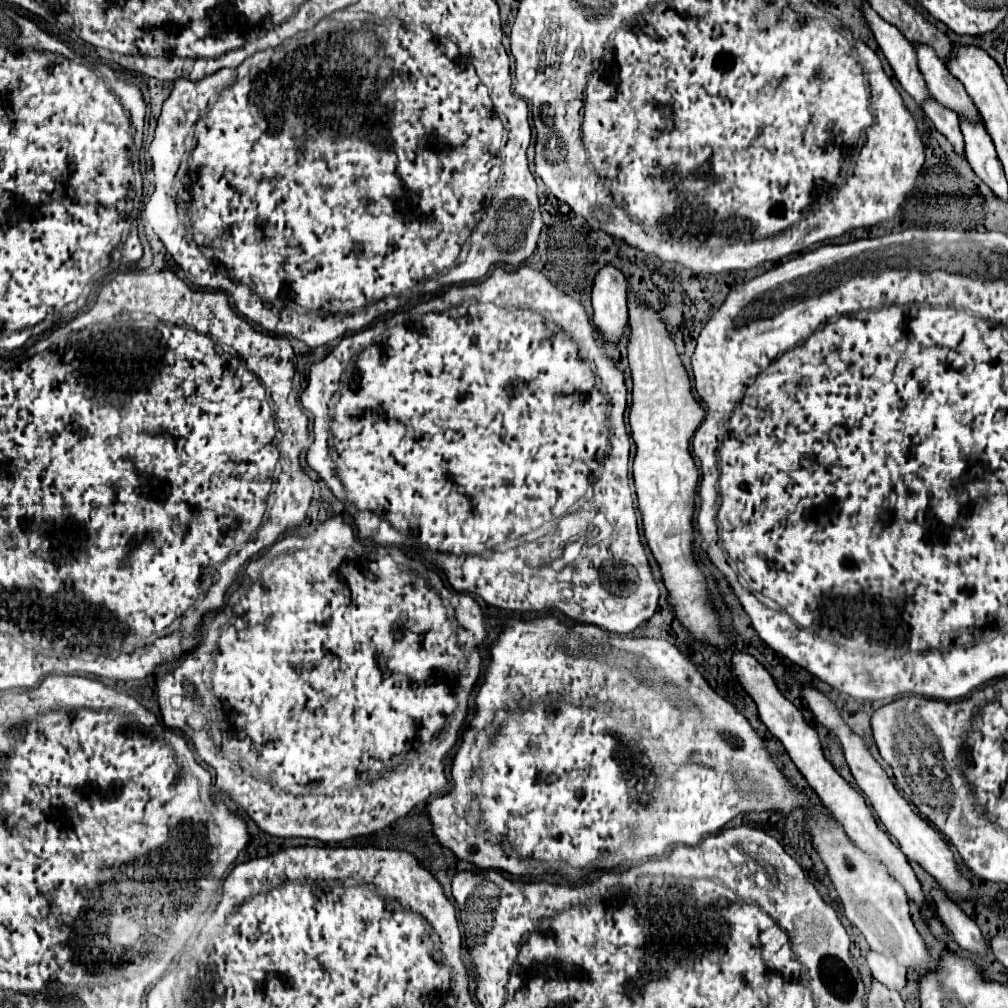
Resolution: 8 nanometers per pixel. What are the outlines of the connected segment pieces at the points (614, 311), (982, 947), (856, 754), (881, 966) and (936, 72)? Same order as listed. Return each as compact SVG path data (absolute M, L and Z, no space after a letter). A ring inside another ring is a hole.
M604 265L596 277L592 287L592 307L594 307L594 323L602 333L606 343L616 343L622 337L624 327L628 325L626 311L626 277L620 269L612 265Z
M932 887L930 895L932 895L932 903L936 907L936 913L940 915L940 921L954 935L956 943L966 951L984 957L988 951L988 945L986 945L978 925L954 901L950 901L940 887Z
M804 685L804 687L802 687L802 695L804 695L806 703L808 703L808 709L814 713L816 721L822 723L824 727L828 727L828 729L838 737L838 741L840 741L840 745L842 745L842 751L844 751L844 755L846 755L848 767L850 767L850 771L852 771L852 775L854 775L860 791L862 791L862 793L866 795L866 799L870 801L872 809L876 811L876 815L878 815L880 821L884 823L886 831L888 831L892 837L896 837L896 841L898 841L900 849L904 851L904 855L906 855L908 859L920 863L920 865L940 883L940 887L942 887L944 891L954 891L954 893L962 895L964 899L974 899L976 893L974 893L974 889L972 889L972 883L960 875L948 843L940 837L940 833L938 833L928 821L924 821L916 811L912 811L912 805L898 793L894 781L888 777L888 773L884 771L884 767L882 767L882 765L872 757L872 753L868 751L864 739L862 739L860 735L852 733L852 729L842 721L838 707L836 707L824 693L820 693L820 691L818 691L816 687L812 687L812 685Z
M868 951L866 955L868 967L872 971L872 975L888 985L890 989L900 991L906 985L906 967L900 965L894 957L886 957L884 953L876 953L876 951Z
M914 45L914 49L918 53L918 65L920 65L920 71L926 79L926 85L928 85L932 97L946 109L954 111L958 117L966 117L968 121L978 123L980 115L972 103L972 99L964 91L964 85L948 71L944 61L940 61L936 57L932 47Z

